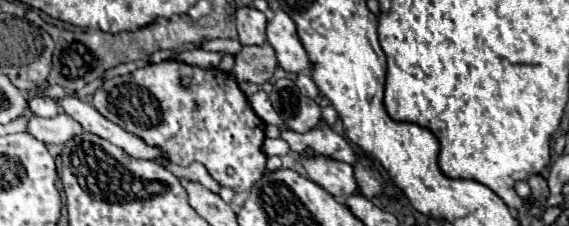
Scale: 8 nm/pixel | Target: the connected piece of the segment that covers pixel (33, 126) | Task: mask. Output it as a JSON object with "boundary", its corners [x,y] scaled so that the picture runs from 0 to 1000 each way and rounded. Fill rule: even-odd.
{"boundary":[[[102,500],[91,527],[53,518],[46,580],[77,642],[112,642],[120,615],[134,606],[144,580],[144,562],[116,500]]]}

